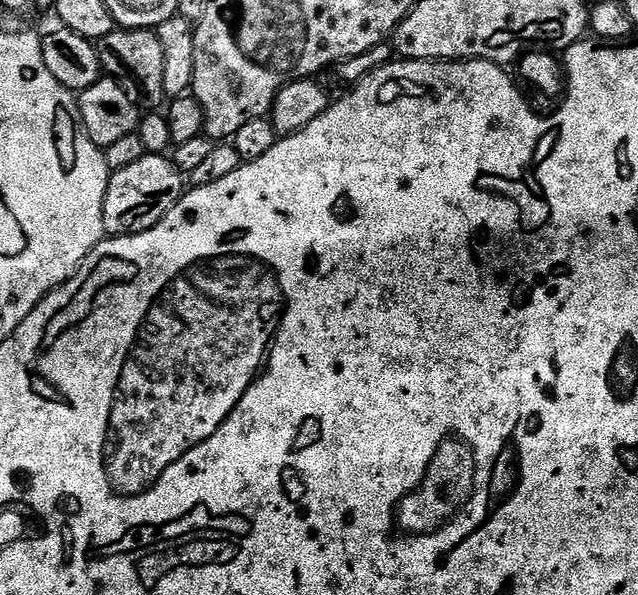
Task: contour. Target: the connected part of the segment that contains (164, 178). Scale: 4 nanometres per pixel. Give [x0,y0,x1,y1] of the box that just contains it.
[103,155,185,236]

